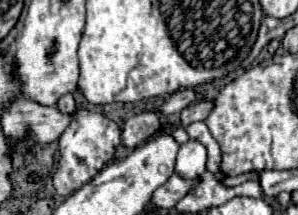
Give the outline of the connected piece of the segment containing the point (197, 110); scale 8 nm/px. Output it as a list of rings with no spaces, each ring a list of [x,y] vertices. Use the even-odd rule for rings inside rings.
[[[204,98],[196,104],[190,104],[188,108],[182,110],[182,122],[180,124],[186,128],[192,122],[206,120],[206,116],[208,116],[208,112],[212,112],[212,108],[214,108],[214,100],[210,100],[210,98]]]

